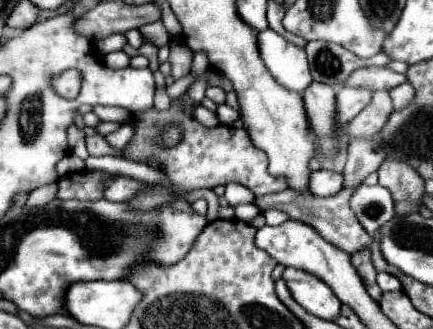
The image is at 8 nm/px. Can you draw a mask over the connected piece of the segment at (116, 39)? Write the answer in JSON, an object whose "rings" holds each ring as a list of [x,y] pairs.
{"rings":[[[110,34],[110,36],[106,36],[106,38],[94,42],[96,50],[104,50],[104,54],[114,52],[114,50],[122,50],[124,44],[126,44],[126,38],[124,38],[122,34]]]}

